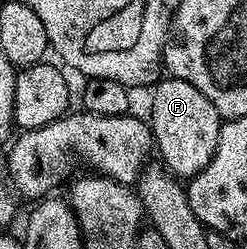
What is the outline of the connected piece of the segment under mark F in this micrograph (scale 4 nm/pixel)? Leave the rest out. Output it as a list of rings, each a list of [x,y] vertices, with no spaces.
[[[183,79],[158,80],[153,91],[153,106],[149,109],[149,121],[147,119],[148,128],[153,128],[152,144],[153,141],[157,144],[160,160],[168,172],[181,179],[192,179],[205,170],[215,155],[223,118],[203,91],[195,91],[195,87],[183,83]]]

